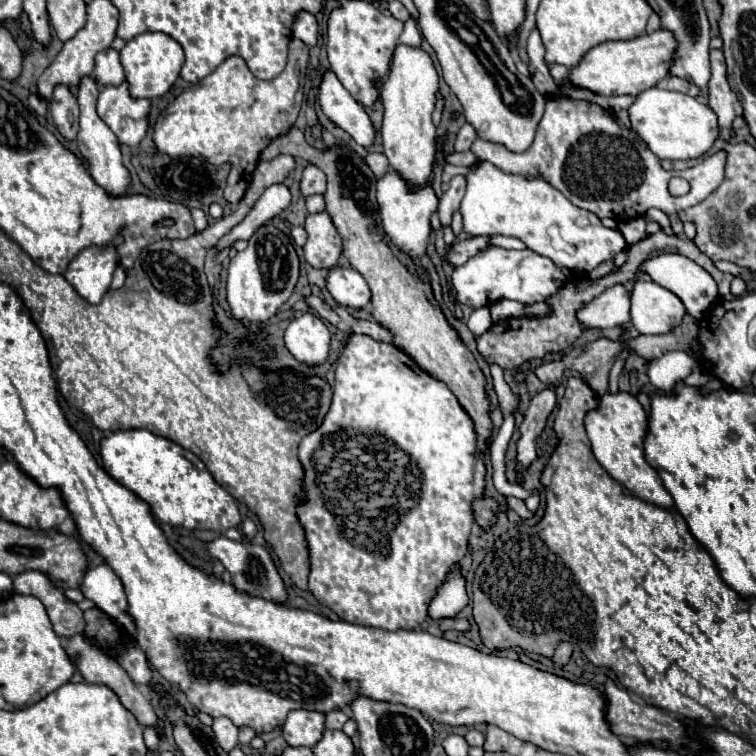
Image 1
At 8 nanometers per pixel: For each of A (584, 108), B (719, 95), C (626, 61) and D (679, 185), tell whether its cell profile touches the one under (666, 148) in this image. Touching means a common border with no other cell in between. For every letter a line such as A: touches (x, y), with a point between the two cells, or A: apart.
A: touches (645, 143)
B: touches (714, 112)
C: touches (647, 89)
D: apart

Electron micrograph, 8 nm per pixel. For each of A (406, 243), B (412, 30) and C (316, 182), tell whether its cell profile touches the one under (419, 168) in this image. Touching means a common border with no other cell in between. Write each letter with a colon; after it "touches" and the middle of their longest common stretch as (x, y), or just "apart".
A: touches (406, 183)
B: touches (408, 45)
C: apart

